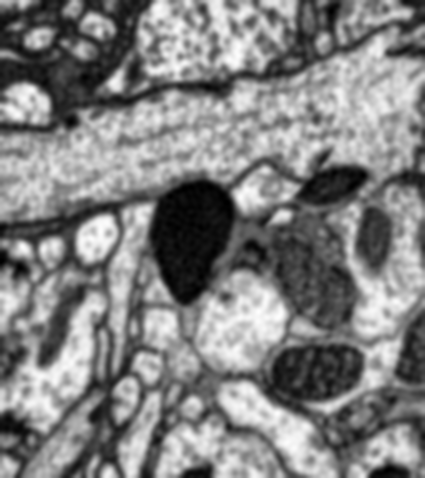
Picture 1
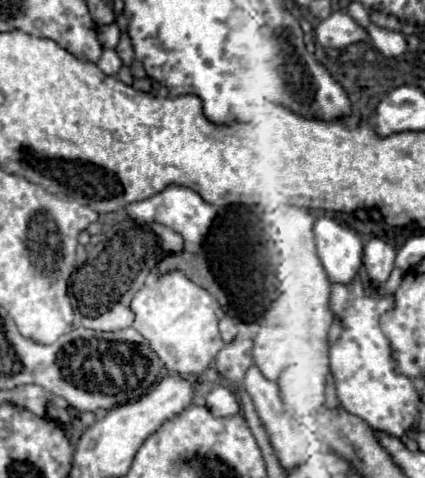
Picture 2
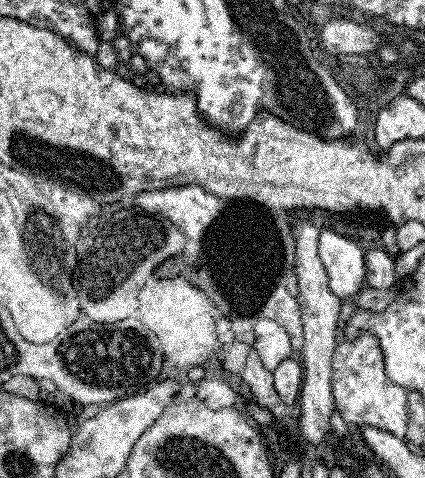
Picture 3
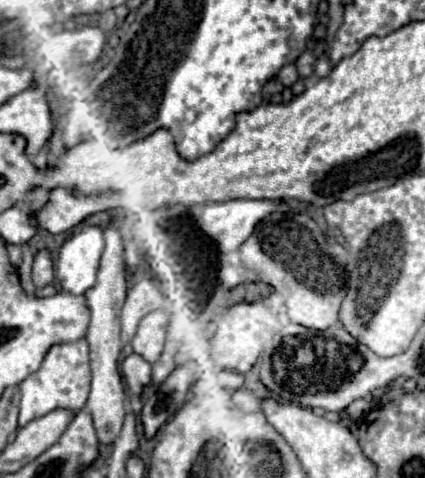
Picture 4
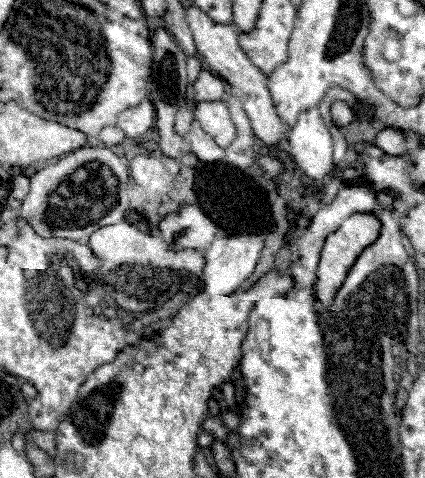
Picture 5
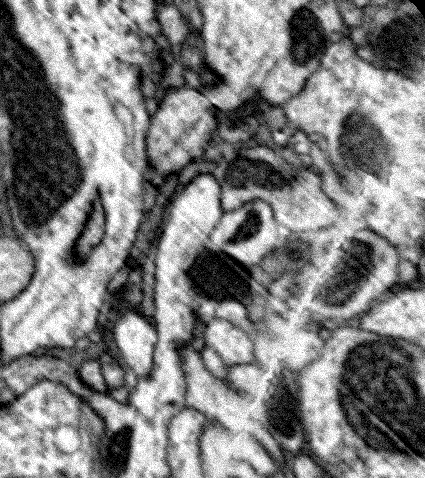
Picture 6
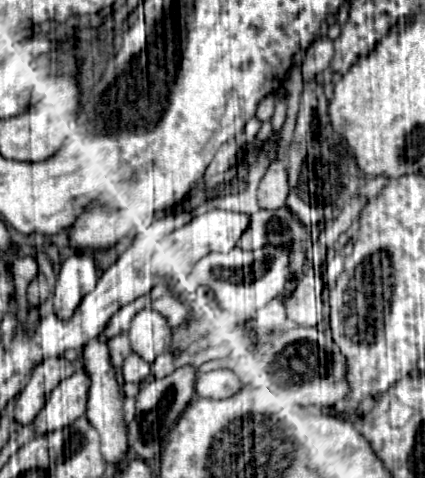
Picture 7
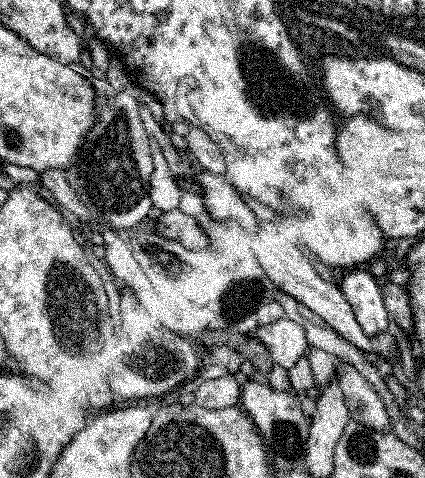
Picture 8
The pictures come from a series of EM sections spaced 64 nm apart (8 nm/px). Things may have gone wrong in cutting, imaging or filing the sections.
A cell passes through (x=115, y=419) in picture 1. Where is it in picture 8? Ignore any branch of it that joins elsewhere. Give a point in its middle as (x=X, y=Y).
(x=301, y=375)

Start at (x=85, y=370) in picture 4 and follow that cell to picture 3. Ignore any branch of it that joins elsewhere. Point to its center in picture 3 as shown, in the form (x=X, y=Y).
(x=363, y=394)

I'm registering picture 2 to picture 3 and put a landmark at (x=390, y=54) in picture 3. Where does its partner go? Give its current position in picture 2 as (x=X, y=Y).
(x=389, y=47)

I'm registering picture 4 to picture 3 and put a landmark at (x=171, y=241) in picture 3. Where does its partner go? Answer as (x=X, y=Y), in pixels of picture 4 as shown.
(x=256, y=248)

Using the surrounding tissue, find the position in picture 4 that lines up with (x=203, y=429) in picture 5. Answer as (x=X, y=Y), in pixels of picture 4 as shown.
(x=317, y=82)

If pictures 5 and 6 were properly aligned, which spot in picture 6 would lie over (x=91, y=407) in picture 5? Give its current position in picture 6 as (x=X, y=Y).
(x=308, y=50)

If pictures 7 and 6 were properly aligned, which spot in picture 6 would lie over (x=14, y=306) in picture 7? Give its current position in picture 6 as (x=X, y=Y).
(x=110, y=407)

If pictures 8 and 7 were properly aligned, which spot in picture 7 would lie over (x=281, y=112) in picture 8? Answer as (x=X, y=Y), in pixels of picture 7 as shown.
(x=131, y=120)

